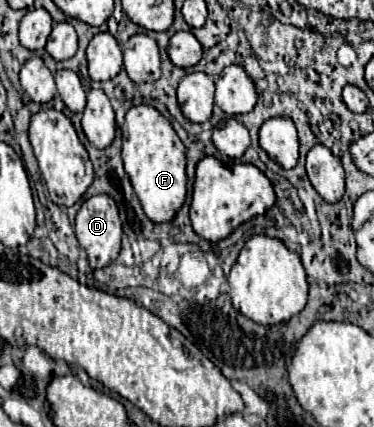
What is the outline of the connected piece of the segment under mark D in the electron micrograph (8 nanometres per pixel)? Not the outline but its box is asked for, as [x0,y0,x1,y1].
[76,194,122,268]

